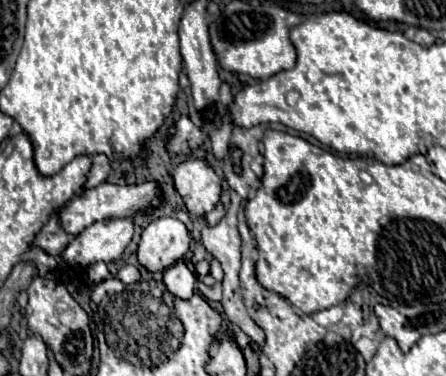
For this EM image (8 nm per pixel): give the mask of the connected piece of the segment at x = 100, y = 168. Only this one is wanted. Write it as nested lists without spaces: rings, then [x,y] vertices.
[[[94,154],[92,156],[92,170],[88,174],[88,182],[84,184],[84,188],[94,188],[94,186],[102,184],[106,180],[110,168],[112,168],[112,162],[106,154]]]

